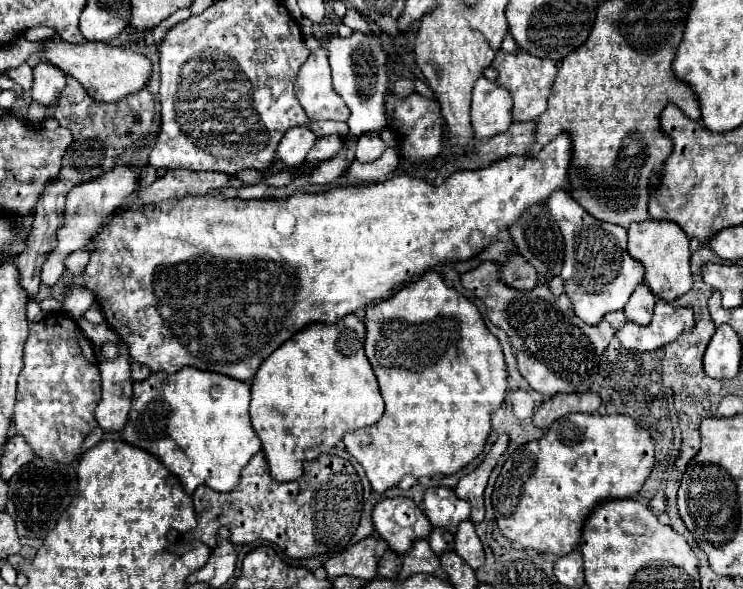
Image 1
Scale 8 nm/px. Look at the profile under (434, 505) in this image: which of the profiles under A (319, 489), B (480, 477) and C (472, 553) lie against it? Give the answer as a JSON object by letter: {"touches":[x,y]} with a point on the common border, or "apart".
{"A":"apart","B":{"touches":[464,500]},"C":{"touches":[461,523]}}

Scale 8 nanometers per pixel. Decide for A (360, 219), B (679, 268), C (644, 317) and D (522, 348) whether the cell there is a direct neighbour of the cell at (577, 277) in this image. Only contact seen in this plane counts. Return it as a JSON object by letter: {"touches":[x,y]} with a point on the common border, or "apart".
{"A":{"touches":[555,190]},"B":{"touches":[635,258]},"C":{"touches":[631,294]},"D":{"touches":[578,316]}}

